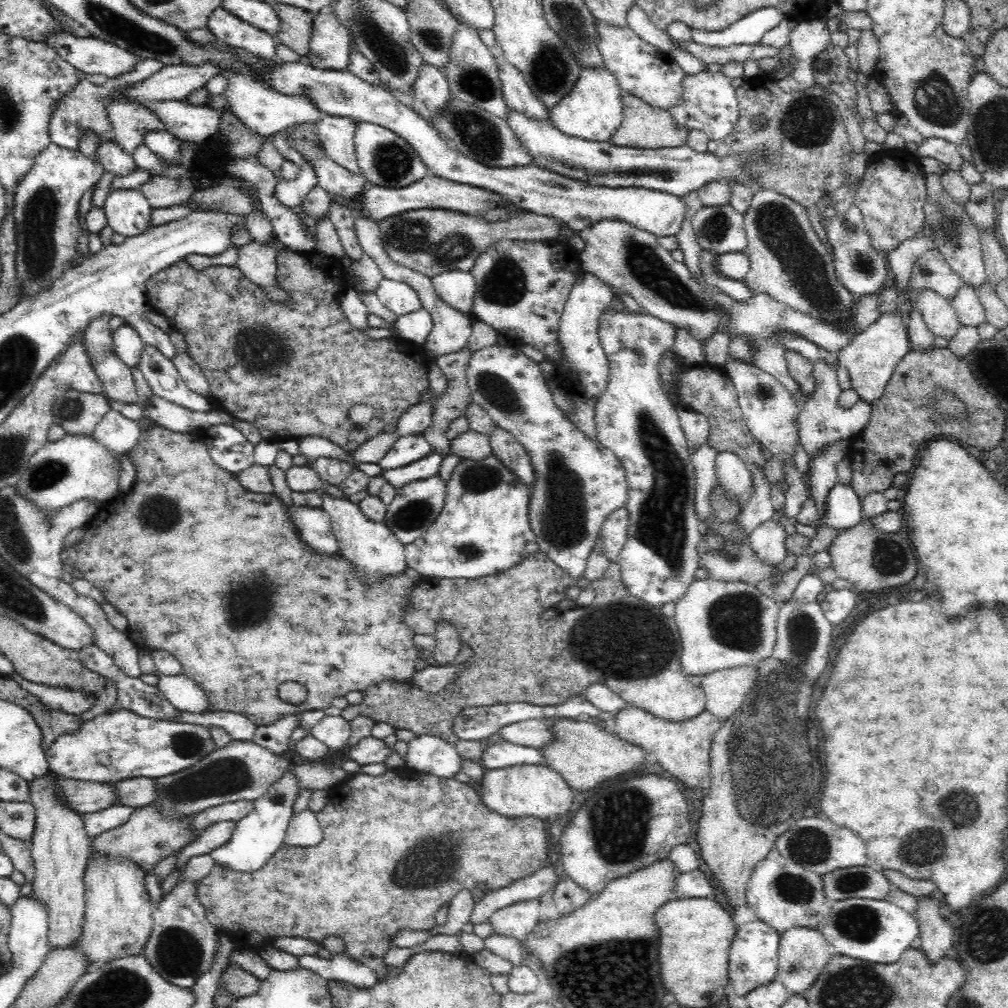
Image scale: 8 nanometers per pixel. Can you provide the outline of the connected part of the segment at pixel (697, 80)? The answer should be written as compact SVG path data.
M700 72L700 74L684 78L683 90L686 102L668 111L677 124L689 129L702 130L707 134L709 140L719 142L732 132L740 119L740 103L736 95L736 88L732 86L730 79L719 72Z

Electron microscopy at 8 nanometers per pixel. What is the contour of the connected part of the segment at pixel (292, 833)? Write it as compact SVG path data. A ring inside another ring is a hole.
M309 808L296 813L288 825L284 843L292 846L316 846L323 837L317 813Z

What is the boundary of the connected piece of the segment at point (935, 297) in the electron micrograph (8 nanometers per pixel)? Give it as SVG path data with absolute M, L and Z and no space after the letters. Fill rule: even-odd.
M920 289L915 300L916 311L920 311L924 323L934 336L952 338L962 325L951 301L942 298L936 291Z

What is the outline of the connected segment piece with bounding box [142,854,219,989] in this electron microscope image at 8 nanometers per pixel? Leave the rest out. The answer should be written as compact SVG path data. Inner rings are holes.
M198 854L188 859L181 883L177 883L155 905L152 932L142 952L163 979L186 989L191 989L195 980L212 968L219 945L218 930L206 918L204 907L196 898L196 889L194 889L196 888L194 882L210 874L214 862L210 854Z

